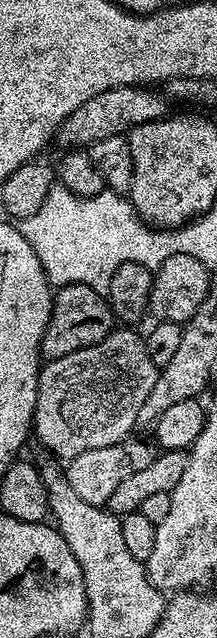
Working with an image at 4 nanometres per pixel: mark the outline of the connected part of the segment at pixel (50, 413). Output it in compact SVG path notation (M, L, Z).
M113 330L109 332L108 336L94 346L86 346L82 350L74 350L74 354L66 354L66 358L58 358L57 360L47 361L41 367L40 381L38 382L38 398L36 399L36 415L34 417L34 436L41 440L46 447L49 448L51 455L56 458L71 458L82 454L86 450L98 450L102 446L110 446L111 444L118 444L121 440L129 439L131 429L136 422L136 415L142 406L142 402L146 402L146 398L150 398L150 390L154 390L154 382L156 381L157 368L154 362L150 362L150 354L146 354L144 349L144 341L138 335L135 336L135 331L132 330Z

